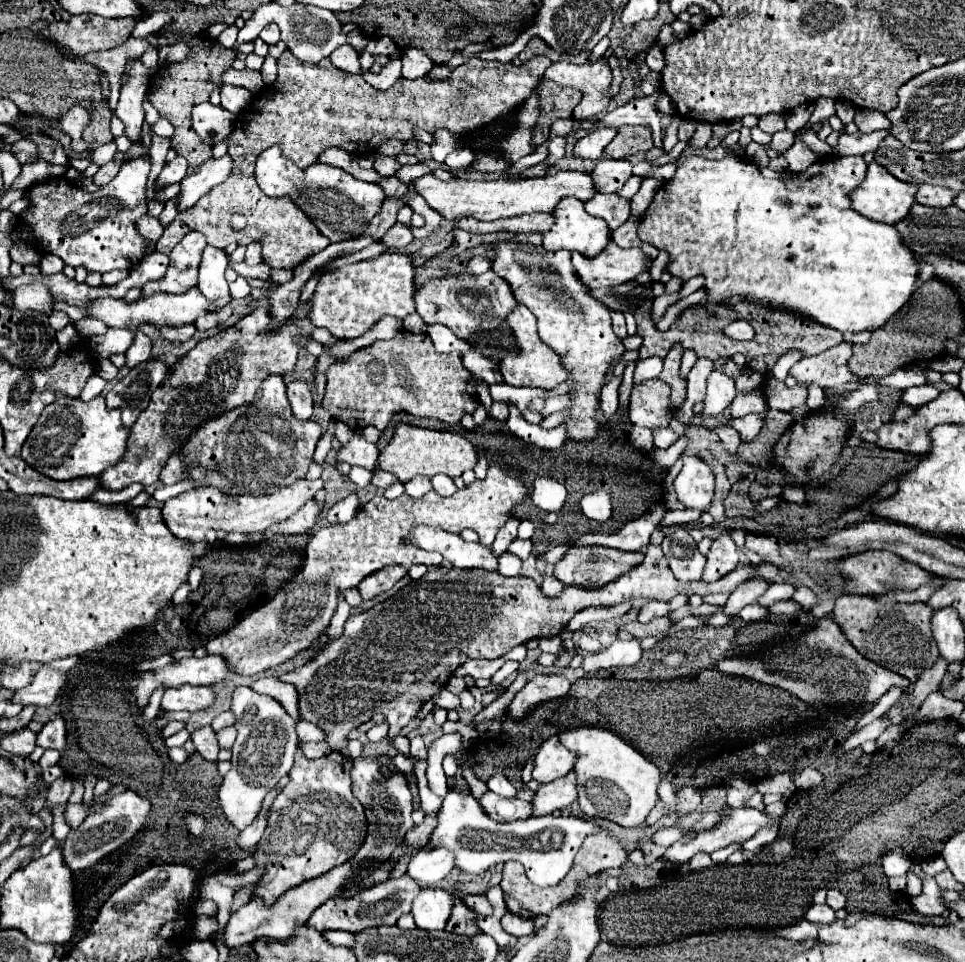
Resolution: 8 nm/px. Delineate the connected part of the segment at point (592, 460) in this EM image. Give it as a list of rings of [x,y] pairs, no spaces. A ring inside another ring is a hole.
[[[492,416],[486,418],[486,422],[482,426],[476,426],[474,430],[466,430],[462,424],[446,424],[440,420],[426,420],[426,428],[438,428],[438,430],[450,430],[450,432],[458,432],[464,438],[470,438],[470,442],[474,442],[480,450],[488,450],[490,456],[494,452],[502,452],[502,456],[512,462],[514,466],[518,466],[522,472],[530,474],[526,478],[526,486],[528,490],[532,490],[532,482],[536,478],[554,478],[558,482],[562,482],[568,490],[568,498],[564,508],[558,512],[558,522],[556,524],[546,524],[544,514],[540,508],[536,508],[532,502],[522,502],[522,506],[514,508],[514,514],[518,520],[530,520],[534,524],[538,524],[540,528],[536,530],[536,534],[532,536],[534,542],[534,554],[544,552],[546,544],[574,544],[584,532],[618,532],[624,524],[632,522],[634,518],[640,518],[648,512],[648,508],[652,504],[662,504],[664,502],[664,478],[666,472],[660,474],[652,474],[652,458],[648,452],[642,452],[638,448],[634,448],[628,440],[628,434],[622,430],[608,430],[608,428],[600,428],[596,438],[592,438],[592,442],[566,442],[566,450],[540,450],[534,444],[526,444],[522,438],[514,436],[506,422],[494,420]],[[596,490],[604,490],[610,494],[612,498],[612,516],[606,522],[594,522],[590,518],[586,518],[580,512],[580,500],[584,494],[592,494]]]

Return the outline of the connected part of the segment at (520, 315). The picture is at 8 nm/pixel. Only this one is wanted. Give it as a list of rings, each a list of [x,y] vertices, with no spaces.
[[[518,302],[518,306],[506,316],[506,322],[514,332],[518,350],[508,350],[506,356],[500,360],[500,372],[504,376],[504,382],[510,386],[530,386],[530,388],[546,388],[546,390],[552,390],[558,384],[562,384],[570,372],[562,364],[562,356],[540,340],[536,330],[536,316],[524,304]]]

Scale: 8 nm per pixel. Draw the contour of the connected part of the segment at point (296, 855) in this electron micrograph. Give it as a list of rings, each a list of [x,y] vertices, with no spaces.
[[[298,748],[294,766],[288,774],[290,782],[274,800],[268,826],[252,854],[256,866],[264,870],[254,886],[254,898],[260,900],[262,906],[274,906],[284,892],[344,864],[362,846],[366,816],[362,804],[352,794],[350,768],[352,762],[340,752],[310,760]]]

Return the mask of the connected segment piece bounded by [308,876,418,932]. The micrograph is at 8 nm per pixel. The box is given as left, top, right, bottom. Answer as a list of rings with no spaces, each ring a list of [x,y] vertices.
[[[402,876],[402,878],[396,878],[396,880],[386,880],[386,882],[380,882],[380,884],[372,886],[370,890],[364,890],[362,894],[356,894],[354,898],[350,898],[350,902],[338,902],[336,898],[330,898],[322,906],[318,906],[318,910],[314,910],[308,924],[314,926],[320,932],[324,932],[324,930],[360,932],[360,930],[378,928],[378,926],[384,926],[384,924],[396,924],[396,920],[402,914],[410,912],[410,902],[416,896],[418,896],[418,886],[412,884],[408,876]]]

